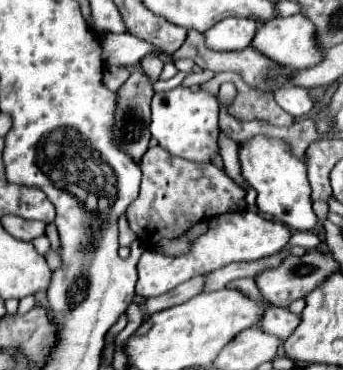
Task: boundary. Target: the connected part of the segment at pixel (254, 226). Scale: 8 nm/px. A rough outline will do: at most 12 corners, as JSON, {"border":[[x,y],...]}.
{"border":[[251,211],[217,215],[189,255],[144,251],[135,292],[279,253],[291,231]]}

